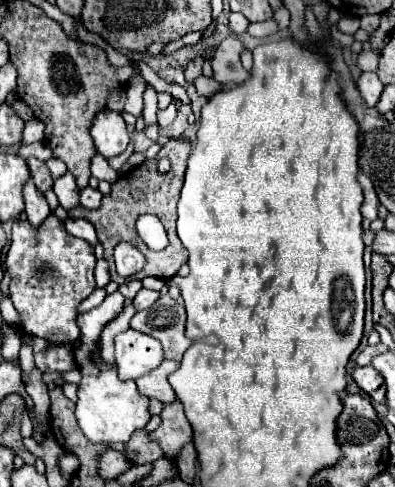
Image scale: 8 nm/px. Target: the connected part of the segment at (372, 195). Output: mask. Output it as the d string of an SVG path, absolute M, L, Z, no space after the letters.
M361 171L359 173L359 183L363 187L363 193L365 193L365 201L363 201L363 207L361 207L361 213L365 219L369 221L375 221L377 219L377 207L379 207L379 199L377 199L377 193L373 189L373 183L371 179Z

